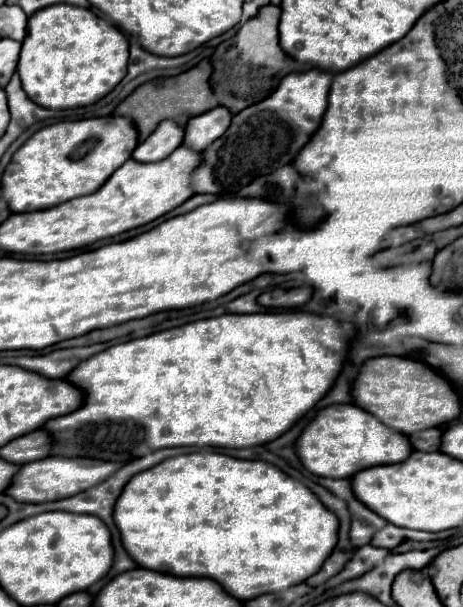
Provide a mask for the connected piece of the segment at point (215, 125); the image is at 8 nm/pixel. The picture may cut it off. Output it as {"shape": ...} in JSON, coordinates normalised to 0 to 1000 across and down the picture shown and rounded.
{"shape":[[[464,176],[438,189],[425,189],[408,196],[400,209],[395,239],[413,249],[438,249],[451,236],[460,236],[460,229],[473,229],[486,219],[495,203],[499,189],[486,183],[486,176]]]}

